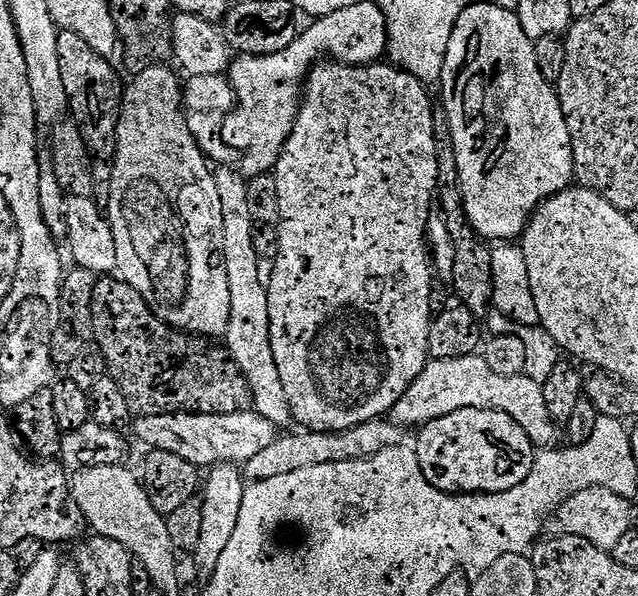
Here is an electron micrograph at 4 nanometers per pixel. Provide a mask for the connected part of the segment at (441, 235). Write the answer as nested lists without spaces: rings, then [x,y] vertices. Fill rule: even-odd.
[[[456,193],[434,197],[429,208],[427,242],[431,247],[431,260],[435,265],[435,274],[453,289],[456,301],[471,313],[484,316],[490,313],[493,297],[493,277],[491,276],[491,250],[471,228],[461,199]],[[442,197],[442,198],[441,198]]]

